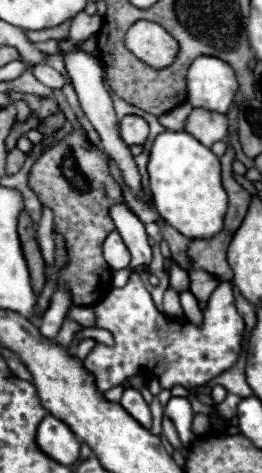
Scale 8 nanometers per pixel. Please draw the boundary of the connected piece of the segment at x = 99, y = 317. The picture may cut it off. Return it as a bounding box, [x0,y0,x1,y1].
[83,272,243,392]

